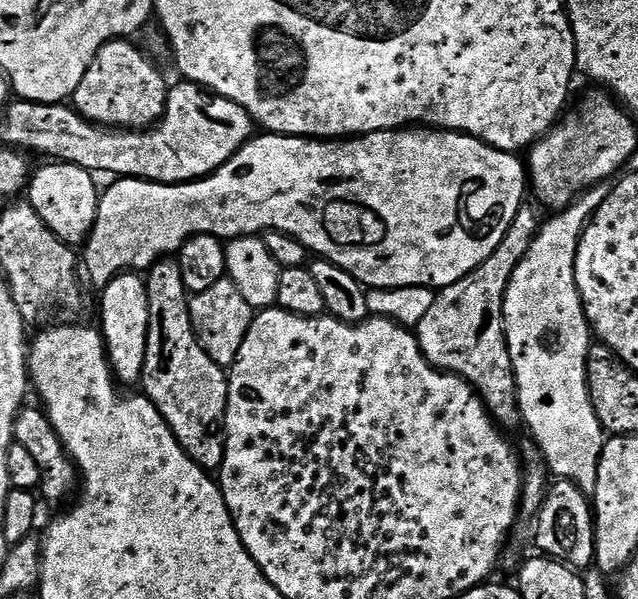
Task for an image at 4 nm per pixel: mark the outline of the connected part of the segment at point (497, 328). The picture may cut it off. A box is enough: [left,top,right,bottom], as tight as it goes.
[413,204,541,428]

